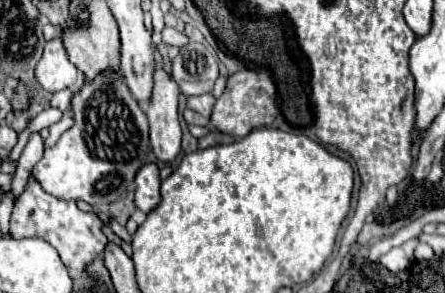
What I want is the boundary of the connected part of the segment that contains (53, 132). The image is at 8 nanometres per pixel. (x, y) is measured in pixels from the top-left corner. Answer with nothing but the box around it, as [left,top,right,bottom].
[44,112,72,148]

